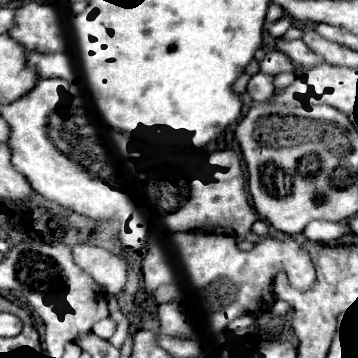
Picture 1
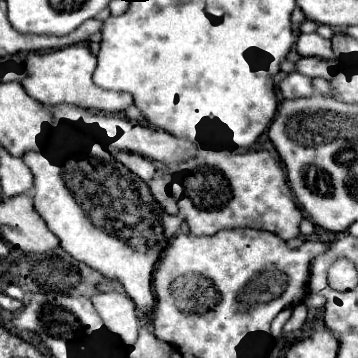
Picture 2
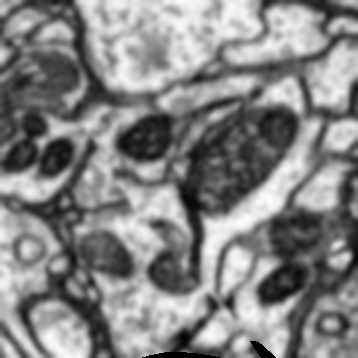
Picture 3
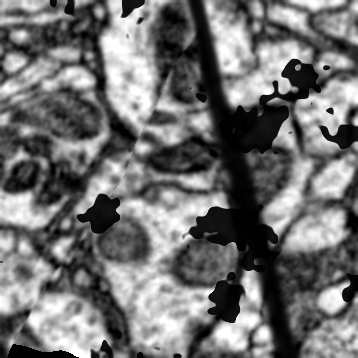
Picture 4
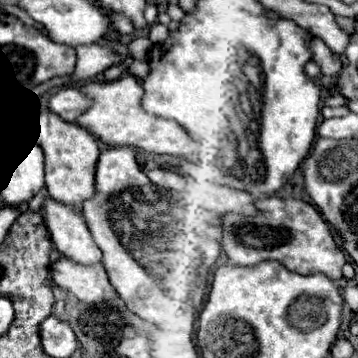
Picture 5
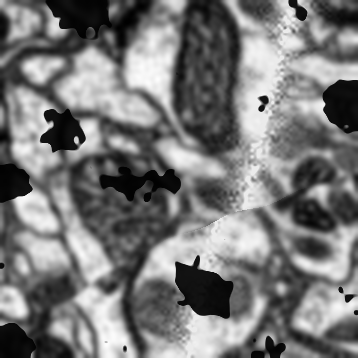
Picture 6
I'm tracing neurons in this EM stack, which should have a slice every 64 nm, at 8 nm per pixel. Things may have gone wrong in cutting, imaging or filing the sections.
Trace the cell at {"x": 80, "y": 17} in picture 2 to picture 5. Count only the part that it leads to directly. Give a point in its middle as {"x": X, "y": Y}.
{"x": 68, "y": 18}

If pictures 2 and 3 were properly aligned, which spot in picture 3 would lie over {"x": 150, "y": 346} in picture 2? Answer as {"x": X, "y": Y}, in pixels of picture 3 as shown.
{"x": 223, "y": 322}

